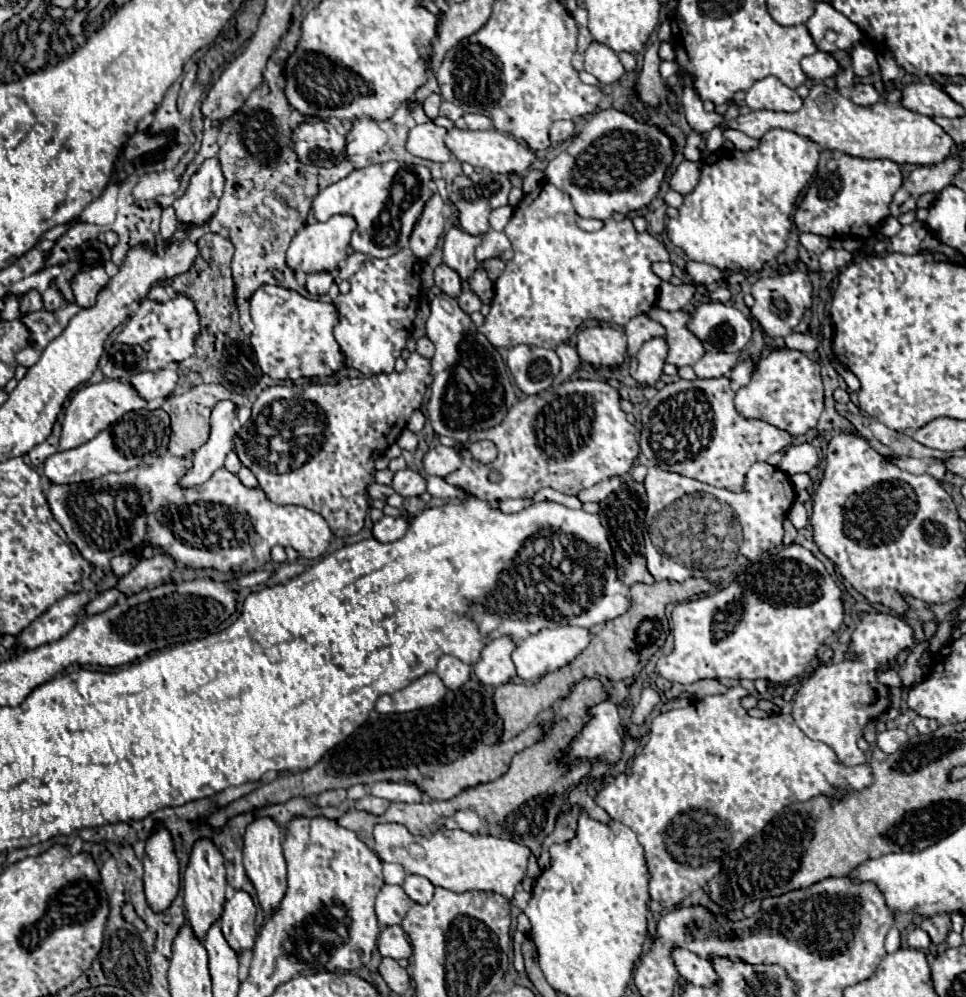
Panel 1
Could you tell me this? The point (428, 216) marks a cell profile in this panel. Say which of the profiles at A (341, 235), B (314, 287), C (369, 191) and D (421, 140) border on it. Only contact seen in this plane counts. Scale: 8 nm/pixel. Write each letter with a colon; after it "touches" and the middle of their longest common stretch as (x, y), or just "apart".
A: apart
B: apart
C: touches (418, 219)
D: apart

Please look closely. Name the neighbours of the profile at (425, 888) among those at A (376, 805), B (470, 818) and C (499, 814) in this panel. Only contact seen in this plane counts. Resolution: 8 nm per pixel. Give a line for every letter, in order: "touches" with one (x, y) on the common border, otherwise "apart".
A: apart
B: apart
C: apart

